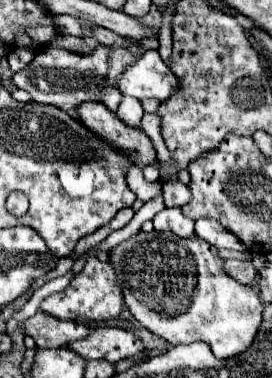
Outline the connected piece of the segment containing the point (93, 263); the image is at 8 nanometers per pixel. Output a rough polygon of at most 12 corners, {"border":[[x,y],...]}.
{"border":[[88,257],[40,307],[60,319],[106,321],[124,307],[112,265]]}

